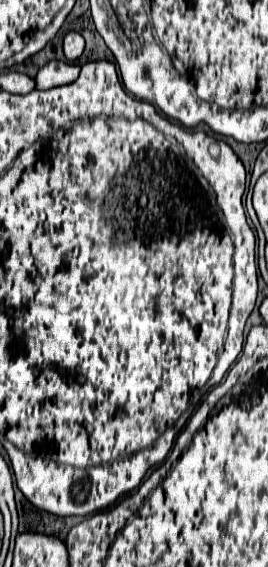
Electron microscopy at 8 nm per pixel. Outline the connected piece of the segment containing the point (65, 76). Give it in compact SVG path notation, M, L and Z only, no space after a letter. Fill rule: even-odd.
M50 60L48 64L44 64L38 74L36 74L36 88L38 90L48 90L60 84L70 84L78 78L80 74L80 66L78 64L70 64L70 62L60 62L60 60Z

